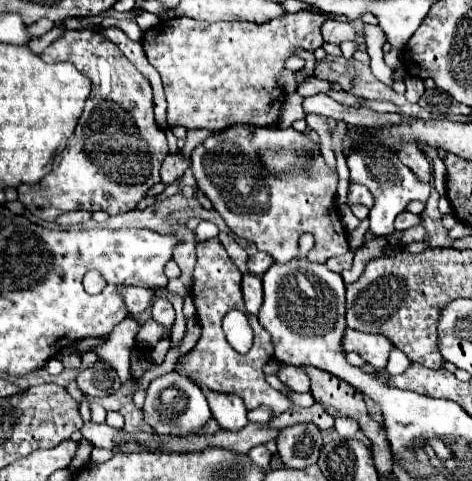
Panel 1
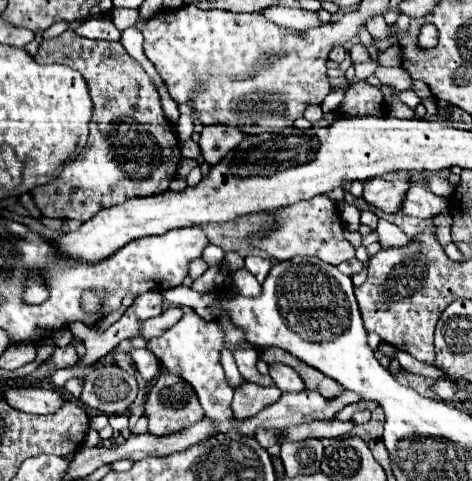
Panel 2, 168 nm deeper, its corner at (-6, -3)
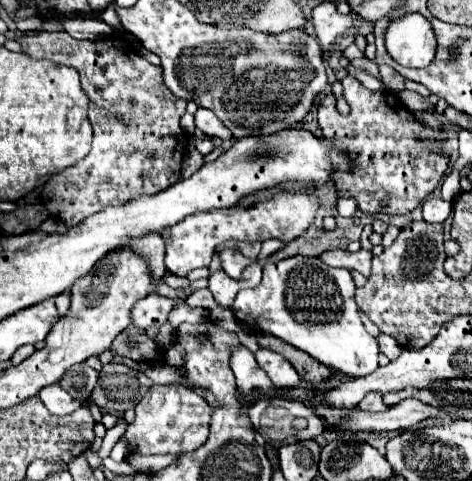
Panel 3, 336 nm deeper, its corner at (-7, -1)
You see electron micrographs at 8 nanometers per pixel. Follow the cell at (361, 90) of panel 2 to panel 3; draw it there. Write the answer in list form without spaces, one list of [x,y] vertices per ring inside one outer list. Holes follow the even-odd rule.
[[[353,76],[343,78],[343,98],[351,106],[349,116],[337,112],[337,98],[333,94],[323,96],[317,116],[323,136],[351,160],[351,170],[335,170],[333,182],[339,198],[355,198],[361,212],[367,214],[407,214],[415,210],[425,196],[429,196],[441,178],[445,176],[451,160],[451,152],[445,146],[429,146],[423,140],[433,138],[437,142],[447,140],[441,128],[429,128],[421,124],[407,106],[387,90],[371,92],[361,86]]]

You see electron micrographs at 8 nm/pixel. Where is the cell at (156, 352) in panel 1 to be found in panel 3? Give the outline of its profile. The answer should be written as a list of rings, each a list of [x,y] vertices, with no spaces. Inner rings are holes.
[[[183,384],[153,386],[135,406],[135,420],[127,424],[127,430],[121,436],[121,440],[127,444],[129,454],[193,452],[199,446],[203,446],[203,440],[207,440],[209,436],[211,414],[213,410],[205,402],[205,398],[185,388]]]

